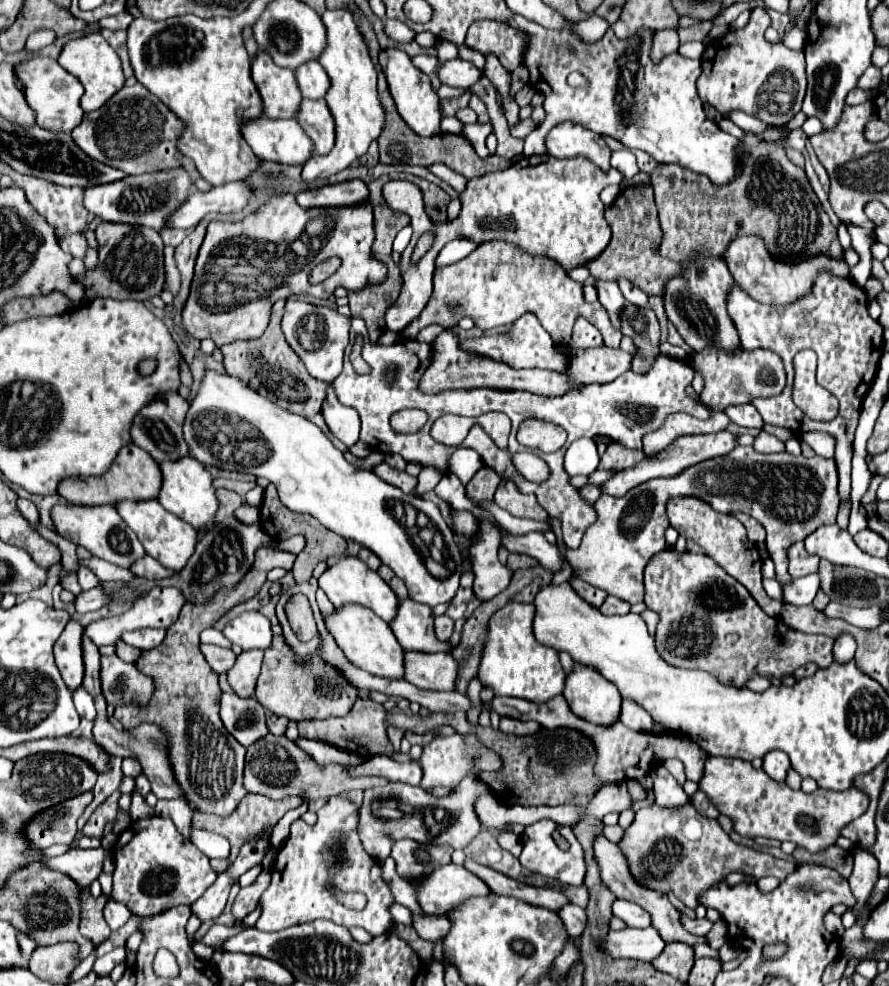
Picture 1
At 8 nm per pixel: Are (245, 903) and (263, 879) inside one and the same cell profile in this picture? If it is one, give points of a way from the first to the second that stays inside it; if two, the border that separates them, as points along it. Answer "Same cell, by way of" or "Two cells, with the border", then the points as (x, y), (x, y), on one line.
Same cell, by way of (254, 891)

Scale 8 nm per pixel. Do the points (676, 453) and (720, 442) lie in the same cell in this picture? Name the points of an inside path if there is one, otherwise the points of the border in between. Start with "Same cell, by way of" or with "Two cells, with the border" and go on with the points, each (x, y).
Same cell, by way of (693, 458)

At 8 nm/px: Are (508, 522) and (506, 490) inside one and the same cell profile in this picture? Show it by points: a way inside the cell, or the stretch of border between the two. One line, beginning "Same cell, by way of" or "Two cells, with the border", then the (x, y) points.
Two cells, with the border (494, 502), (496, 502), (498, 507), (505, 509), (514, 517), (541, 521), (549, 526)

